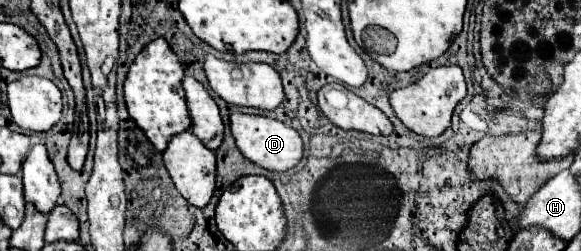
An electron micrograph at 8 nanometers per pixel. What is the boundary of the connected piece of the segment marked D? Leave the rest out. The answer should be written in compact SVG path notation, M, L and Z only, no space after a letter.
M233 113L229 121L239 151L259 167L265 167L269 171L287 171L299 163L303 155L303 141L293 127L277 119L269 119L263 115L247 115L247 113Z

